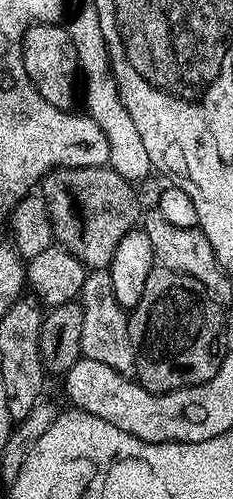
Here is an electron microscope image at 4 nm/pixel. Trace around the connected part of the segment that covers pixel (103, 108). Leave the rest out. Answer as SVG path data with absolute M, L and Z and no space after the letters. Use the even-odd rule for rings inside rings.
M104 43L101 47L101 75L95 79L95 83L93 83L93 75L89 75L83 80L83 107L85 103L84 110L99 125L99 129L103 129L103 133L107 137L109 142L108 166L112 167L115 173L119 173L119 177L137 185L140 184L140 179L151 175L153 162L151 157L145 155L143 141L135 129L135 121L131 121L131 113L127 113L127 109L119 97L119 89L113 71L107 71L107 69L111 69L111 61L109 60L109 50Z

